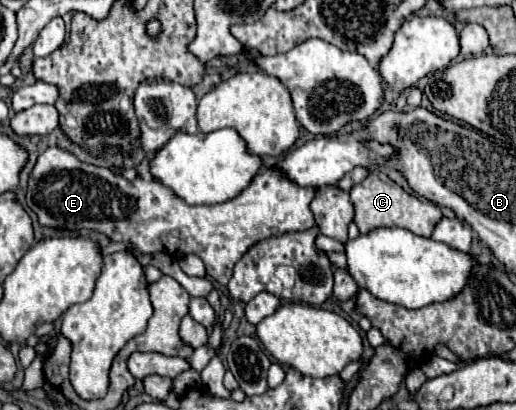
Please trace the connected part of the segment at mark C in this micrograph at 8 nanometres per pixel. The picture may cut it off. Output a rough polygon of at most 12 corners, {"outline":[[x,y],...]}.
{"outline":[[380,171],[350,189],[360,233],[430,237],[440,209]]}

